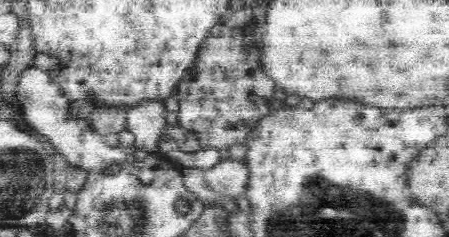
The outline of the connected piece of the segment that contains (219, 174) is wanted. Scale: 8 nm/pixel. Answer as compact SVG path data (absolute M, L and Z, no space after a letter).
M229 158L204 171L208 187L218 196L237 198L249 191L251 170L245 160Z

